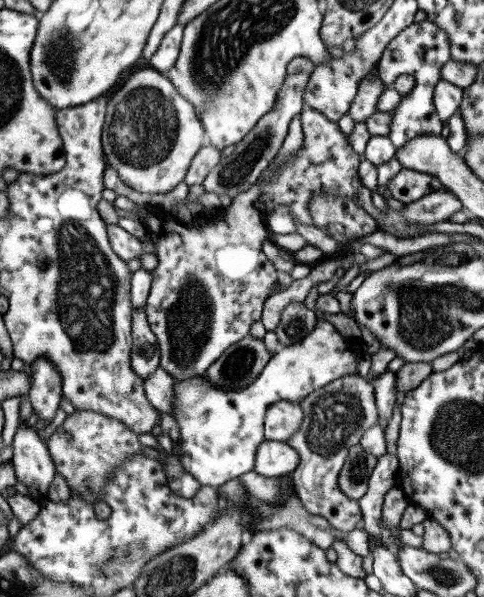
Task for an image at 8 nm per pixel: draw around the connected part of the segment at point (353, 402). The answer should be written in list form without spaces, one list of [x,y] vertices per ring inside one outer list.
[[[348,374],[333,379],[328,385],[312,391],[299,401],[303,416],[298,429],[285,441],[297,452],[298,463],[291,471],[294,495],[308,513],[320,515],[333,529],[345,532],[361,521],[357,500],[346,497],[338,489],[336,478],[348,448],[377,423],[374,393],[368,380]]]

